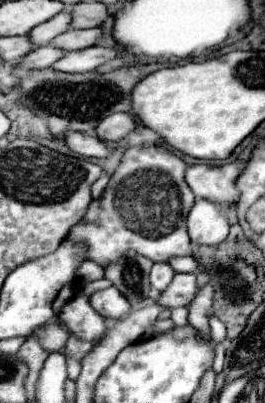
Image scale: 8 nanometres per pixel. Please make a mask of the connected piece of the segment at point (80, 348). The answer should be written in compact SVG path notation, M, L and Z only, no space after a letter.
M70 335L66 347L62 349L62 353L70 353L70 355L74 355L76 359L82 359L82 355L86 355L86 351L90 351L90 347L92 347L92 343L78 343L78 339L74 339L74 337Z

